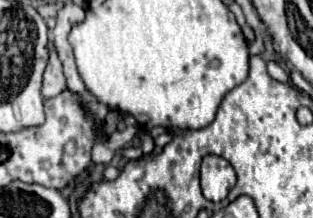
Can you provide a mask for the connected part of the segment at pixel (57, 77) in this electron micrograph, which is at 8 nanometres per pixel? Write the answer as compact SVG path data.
M48 41L48 67L44 71L44 85L42 85L42 97L50 99L56 97L66 87L66 77L62 73L62 63L54 51L52 41Z

